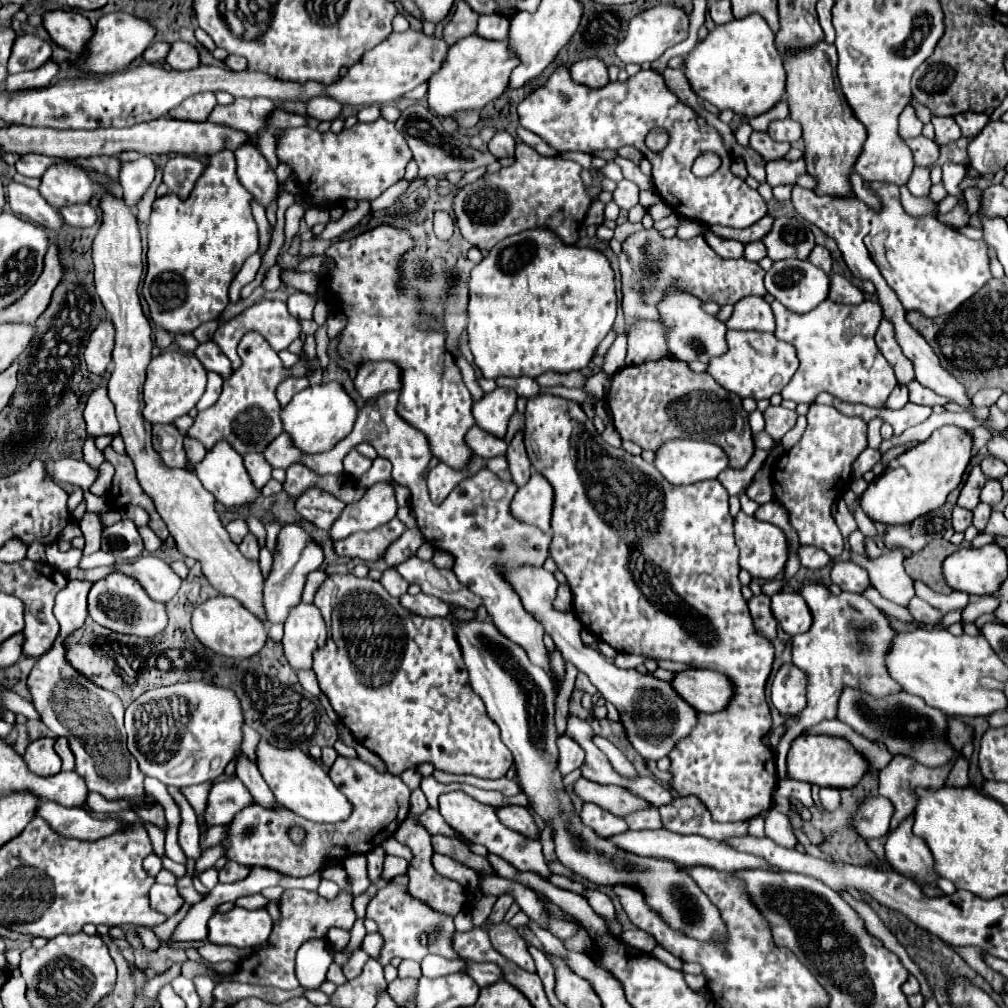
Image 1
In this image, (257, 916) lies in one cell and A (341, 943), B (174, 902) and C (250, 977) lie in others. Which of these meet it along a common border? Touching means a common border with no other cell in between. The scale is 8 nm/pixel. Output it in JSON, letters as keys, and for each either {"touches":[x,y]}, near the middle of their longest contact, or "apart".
{"A":"apart","B":"apart","C":{"touches":[270,932]}}

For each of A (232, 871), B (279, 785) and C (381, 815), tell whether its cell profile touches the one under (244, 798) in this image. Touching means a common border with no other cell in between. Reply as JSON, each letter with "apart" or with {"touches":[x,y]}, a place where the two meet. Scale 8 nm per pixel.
{"A":"apart","B":"apart","C":{"touches":[240,811]}}

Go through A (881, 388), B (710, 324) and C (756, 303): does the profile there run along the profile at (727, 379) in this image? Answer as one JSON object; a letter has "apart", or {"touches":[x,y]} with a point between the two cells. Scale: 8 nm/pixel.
{"A":{"touches":[796,357]},"B":{"touches":[727,347]},"C":{"touches":[751,329]}}

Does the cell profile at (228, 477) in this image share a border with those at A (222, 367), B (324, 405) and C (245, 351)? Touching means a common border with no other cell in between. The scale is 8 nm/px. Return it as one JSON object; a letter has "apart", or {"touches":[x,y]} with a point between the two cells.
{"A":"apart","B":"apart","C":{"touches":[228,443]}}

